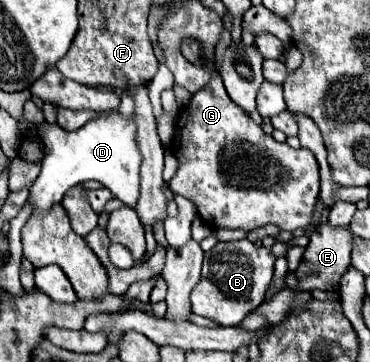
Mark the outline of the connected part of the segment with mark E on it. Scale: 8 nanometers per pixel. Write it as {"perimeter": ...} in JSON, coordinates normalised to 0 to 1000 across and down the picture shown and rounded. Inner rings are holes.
{"perimeter":[[[884,616],[851,622],[846,644],[841,644],[841,666],[819,699],[819,715],[803,738],[803,749],[792,754],[803,771],[797,804],[846,804],[846,798],[895,804],[895,798],[911,798],[927,754],[949,738],[949,660],[954,660],[954,644],[943,633],[895,627]]]}

